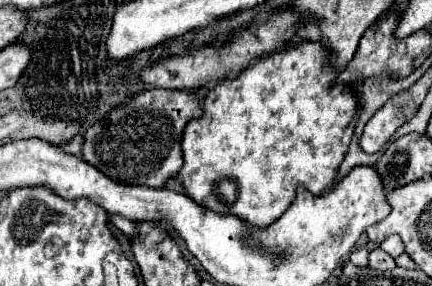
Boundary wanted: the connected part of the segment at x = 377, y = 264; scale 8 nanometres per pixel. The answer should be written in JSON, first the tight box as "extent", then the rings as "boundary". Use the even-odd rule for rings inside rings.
{"extent":[368,248,396,270],"boundary":[[[374,248],[370,252],[370,258],[368,258],[368,268],[372,270],[392,270],[396,264],[394,264],[394,258],[390,254],[386,254],[382,248]]]}

